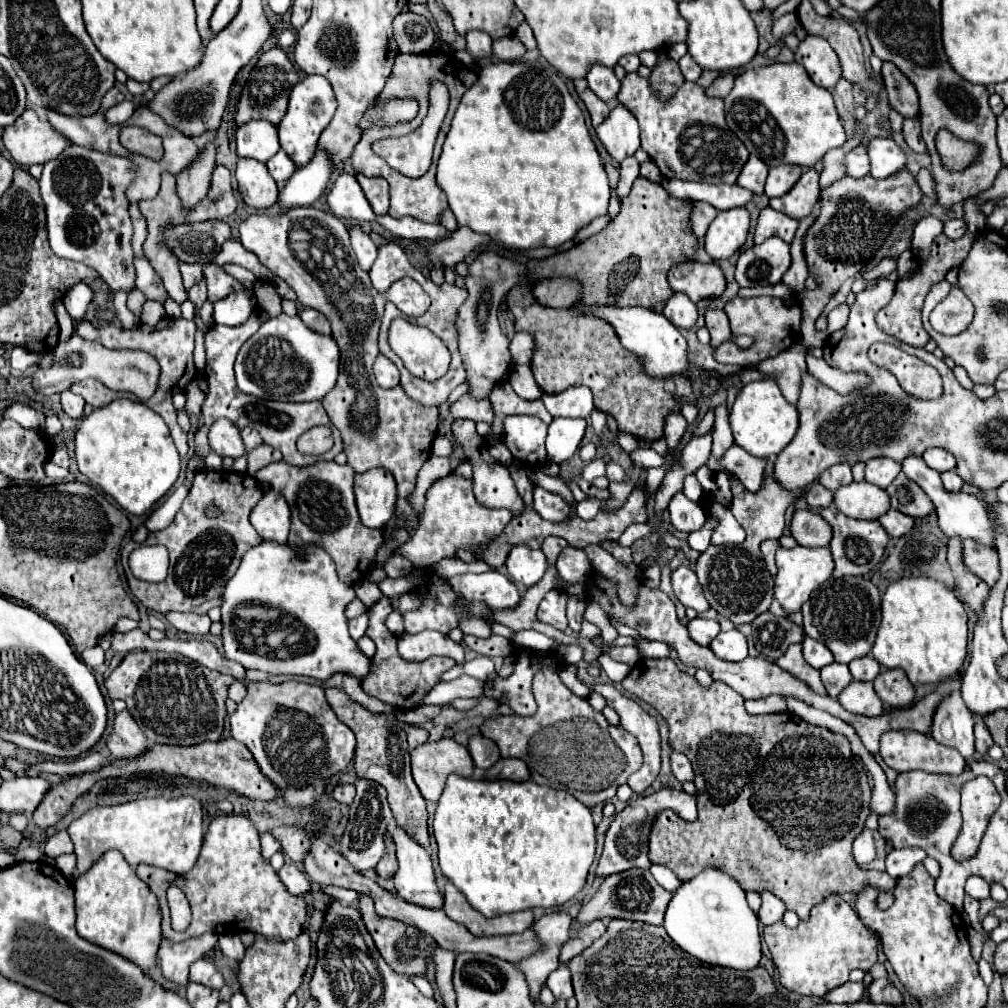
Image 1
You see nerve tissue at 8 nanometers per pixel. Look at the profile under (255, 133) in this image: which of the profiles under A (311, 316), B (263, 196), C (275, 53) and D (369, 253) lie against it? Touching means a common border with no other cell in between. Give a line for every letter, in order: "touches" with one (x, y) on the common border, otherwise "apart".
A: apart
B: touches (252, 158)
C: touches (257, 119)
D: apart

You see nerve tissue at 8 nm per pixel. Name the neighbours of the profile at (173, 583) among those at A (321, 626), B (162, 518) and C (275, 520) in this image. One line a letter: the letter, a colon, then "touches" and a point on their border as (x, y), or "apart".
A: touches (237, 569)
B: touches (172, 522)
C: touches (249, 517)

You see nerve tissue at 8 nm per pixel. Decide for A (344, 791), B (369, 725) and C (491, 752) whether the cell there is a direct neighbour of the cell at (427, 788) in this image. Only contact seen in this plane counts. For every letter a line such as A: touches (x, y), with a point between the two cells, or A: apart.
A: apart
B: touches (412, 774)
C: touches (471, 758)

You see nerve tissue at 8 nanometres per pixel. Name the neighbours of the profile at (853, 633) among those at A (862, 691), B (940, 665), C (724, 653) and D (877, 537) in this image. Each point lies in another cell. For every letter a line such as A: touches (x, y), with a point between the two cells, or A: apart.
A: apart
B: touches (879, 623)
C: apart
D: touches (849, 575)

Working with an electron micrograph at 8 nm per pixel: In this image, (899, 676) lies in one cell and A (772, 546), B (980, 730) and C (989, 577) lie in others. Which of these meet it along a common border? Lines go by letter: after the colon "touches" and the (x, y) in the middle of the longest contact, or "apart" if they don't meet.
A: apart
B: apart
C: apart

